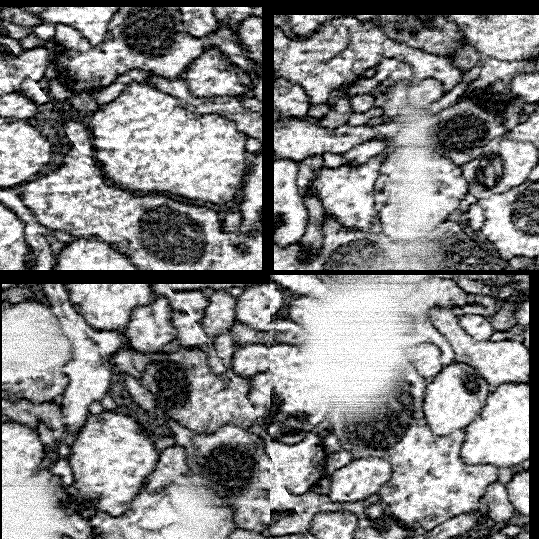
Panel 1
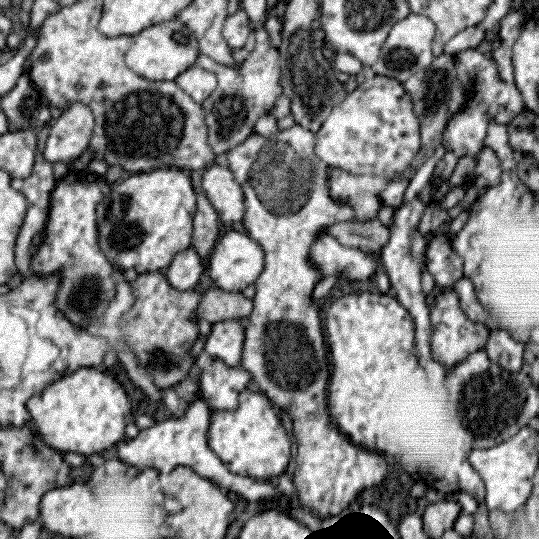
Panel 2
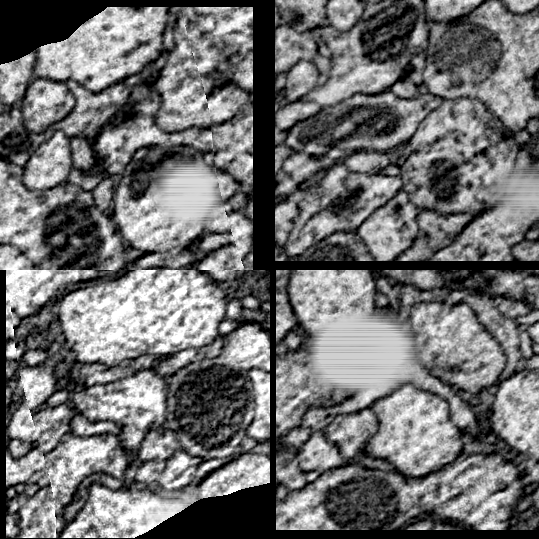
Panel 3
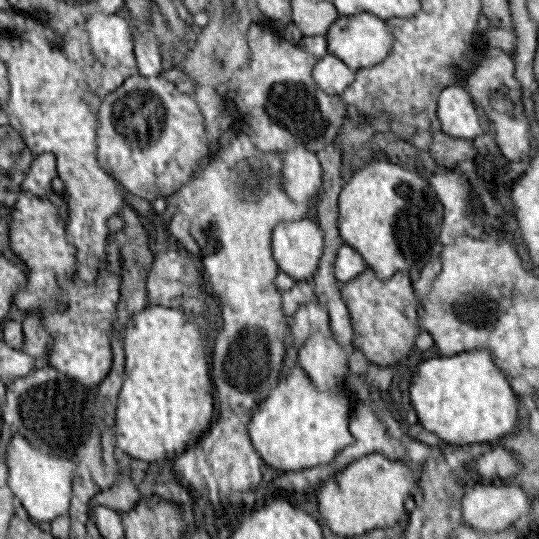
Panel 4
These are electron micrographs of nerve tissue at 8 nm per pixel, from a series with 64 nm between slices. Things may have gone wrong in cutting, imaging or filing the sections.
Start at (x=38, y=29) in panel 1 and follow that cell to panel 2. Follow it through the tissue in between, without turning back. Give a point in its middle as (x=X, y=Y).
(x=468, y=506)

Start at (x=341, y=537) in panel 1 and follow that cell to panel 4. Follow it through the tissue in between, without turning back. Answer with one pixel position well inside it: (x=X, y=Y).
(x=507, y=119)

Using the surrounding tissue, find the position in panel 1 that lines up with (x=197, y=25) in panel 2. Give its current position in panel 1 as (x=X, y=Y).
(x=486, y=368)

